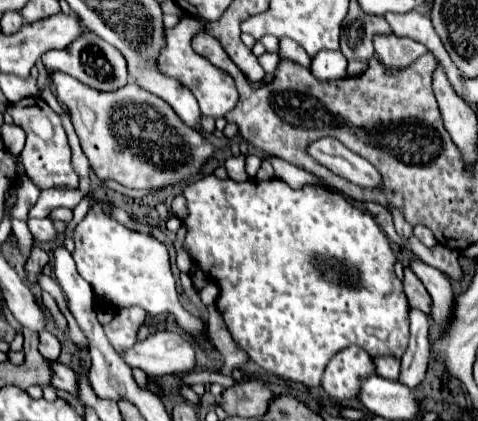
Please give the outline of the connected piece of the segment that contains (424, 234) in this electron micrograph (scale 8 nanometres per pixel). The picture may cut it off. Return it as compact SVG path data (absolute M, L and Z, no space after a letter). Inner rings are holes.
M415 226L415 228L413 228L413 234L415 234L427 248L437 246L437 240L435 240L435 236L433 236L433 232L431 232L429 228L425 228L425 226Z

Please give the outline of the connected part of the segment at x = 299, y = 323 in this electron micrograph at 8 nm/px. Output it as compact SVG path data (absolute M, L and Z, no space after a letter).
M207 174L203 178L193 180L185 190L183 196L187 198L189 216L183 220L187 224L187 238L185 244L197 262L197 266L205 272L205 276L219 282L219 298L217 298L217 310L221 312L233 340L249 354L253 362L257 362L265 372L281 376L289 382L303 384L307 388L319 388L323 372L327 368L327 362L343 348L347 346L359 346L369 356L399 356L405 352L407 340L409 340L409 310L407 310L407 296L403 292L401 280L395 276L395 254L389 246L389 240L385 232L379 228L375 218L371 214L365 214L361 208L347 202L347 196L323 186L323 184L307 184L303 188L291 188L283 180L247 180L247 182L233 182L231 178L221 180L215 174Z

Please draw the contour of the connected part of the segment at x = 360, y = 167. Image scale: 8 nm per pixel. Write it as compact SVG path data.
M321 138L307 146L305 150L317 164L331 170L335 176L359 186L359 188L379 188L383 186L381 174L373 164L369 164L359 154L345 148L339 140Z

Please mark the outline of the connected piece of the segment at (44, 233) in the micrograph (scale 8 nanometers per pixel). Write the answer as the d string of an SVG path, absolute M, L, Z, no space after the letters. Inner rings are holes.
M27 218L27 226L29 226L29 232L35 240L39 242L51 242L55 240L57 232L53 228L53 222L49 218L45 220L37 220L37 218Z

